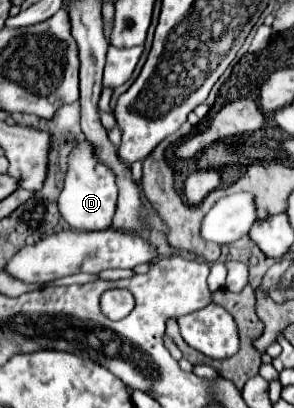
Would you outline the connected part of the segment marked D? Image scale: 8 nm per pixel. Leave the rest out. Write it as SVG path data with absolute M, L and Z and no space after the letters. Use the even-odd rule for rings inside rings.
M79 141L67 159L67 175L63 181L63 189L59 193L59 213L67 221L69 227L77 231L103 231L111 225L113 213L117 207L117 183L113 171L99 163L97 155L93 153L91 143Z

